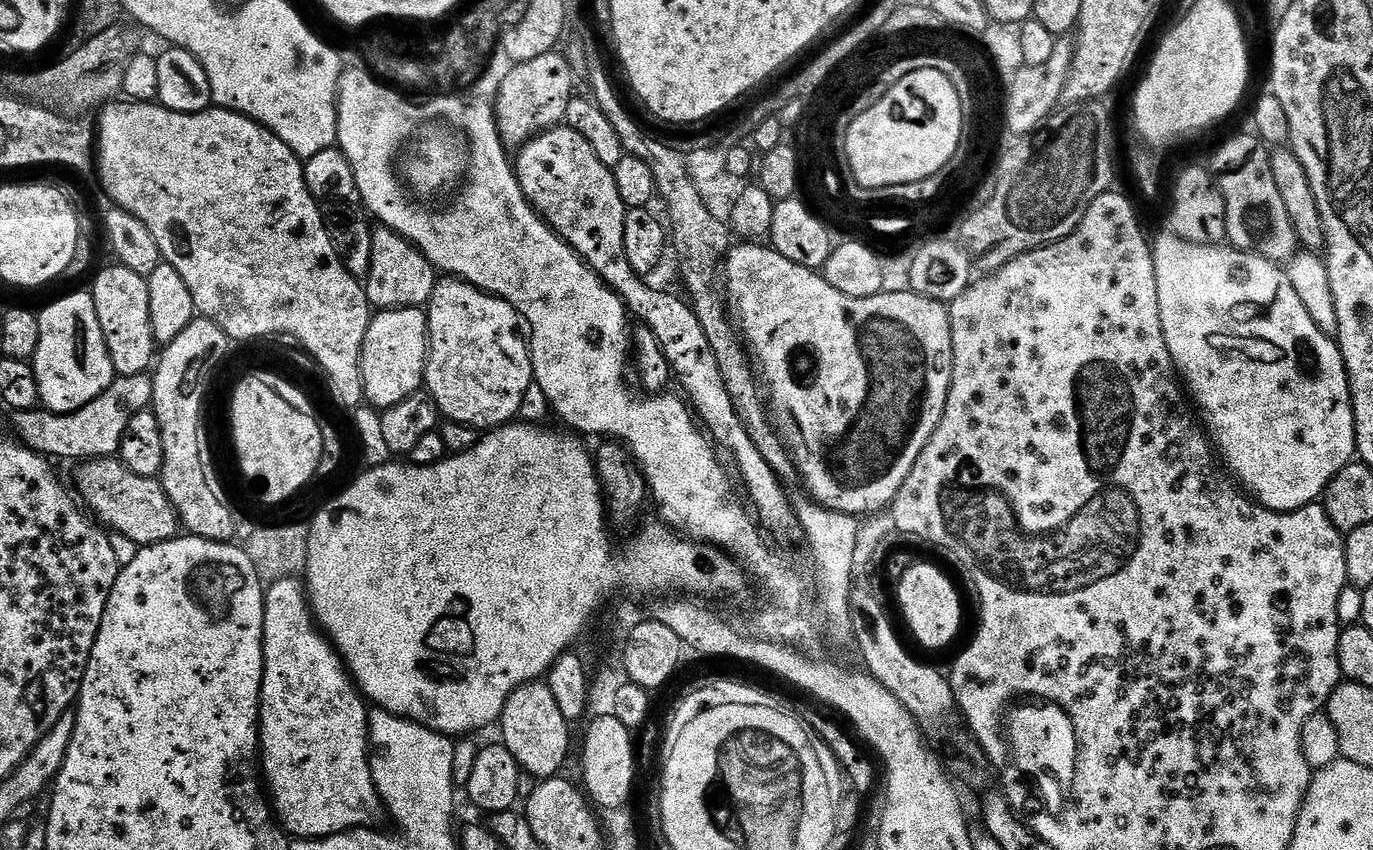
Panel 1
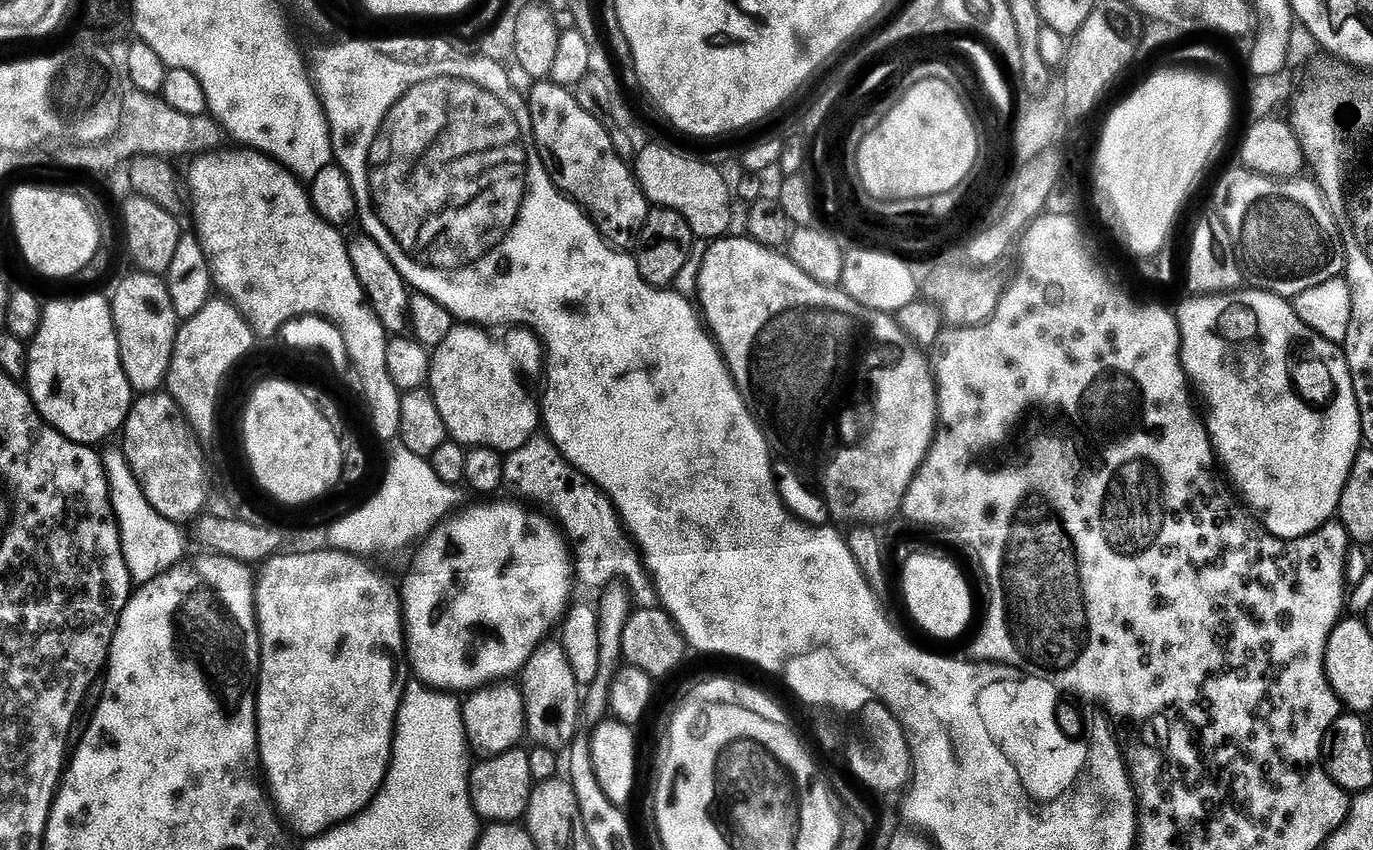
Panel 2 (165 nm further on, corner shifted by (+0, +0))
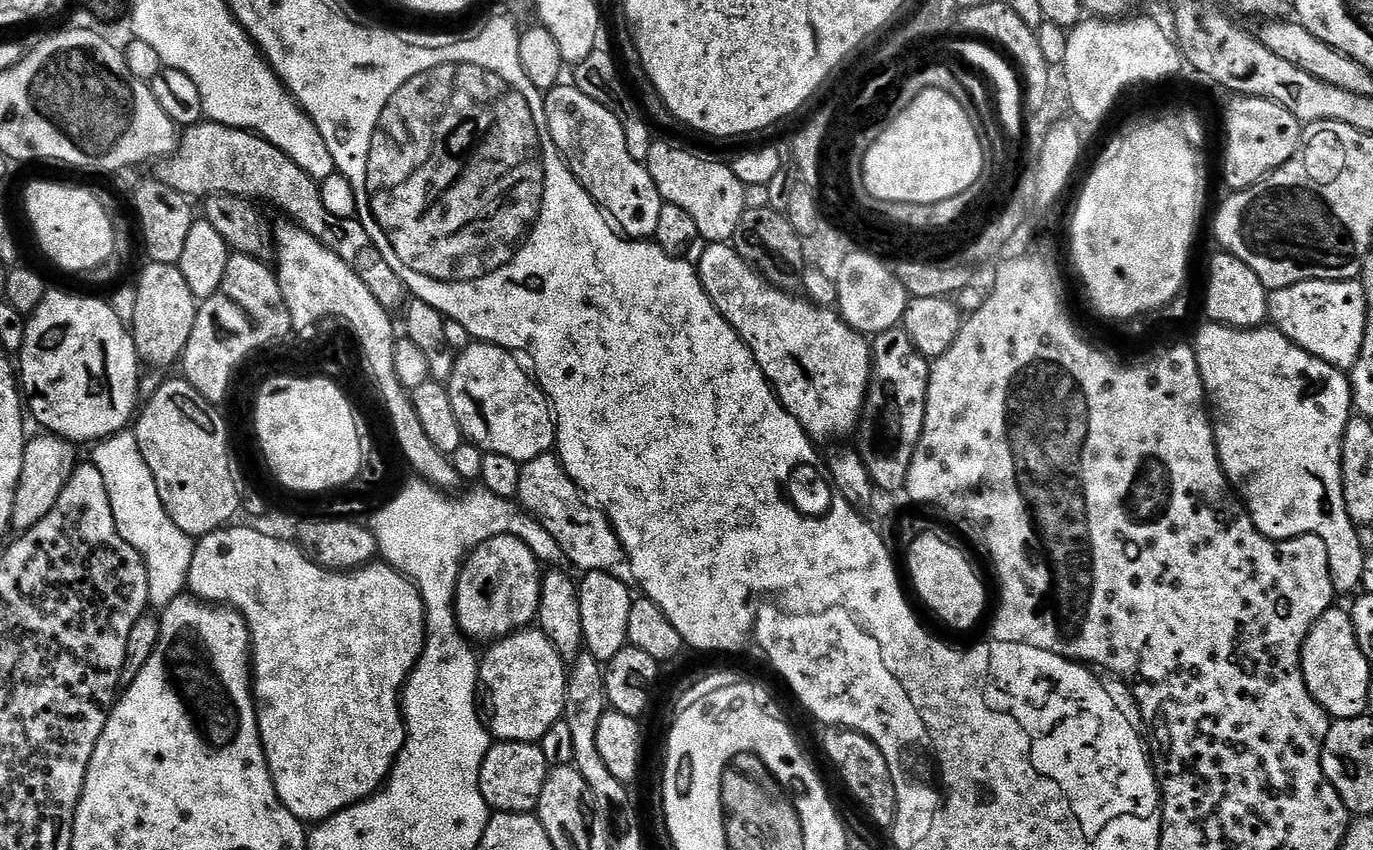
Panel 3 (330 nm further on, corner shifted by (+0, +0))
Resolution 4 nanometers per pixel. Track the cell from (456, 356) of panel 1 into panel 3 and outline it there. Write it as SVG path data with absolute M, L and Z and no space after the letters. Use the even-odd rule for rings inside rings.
M469 343L455 357L452 376L446 381L447 398L460 435L469 445L479 448L481 453L502 454L528 466L545 455L544 439L549 439L550 424L544 421L546 408L536 401L529 373L527 376L516 360L519 359L513 353L499 345Z

